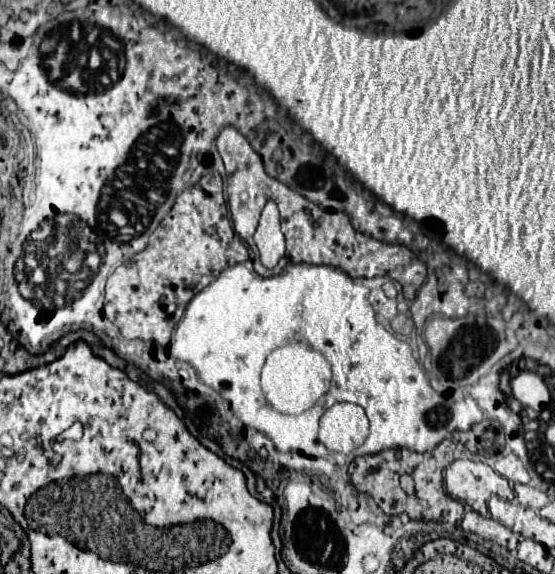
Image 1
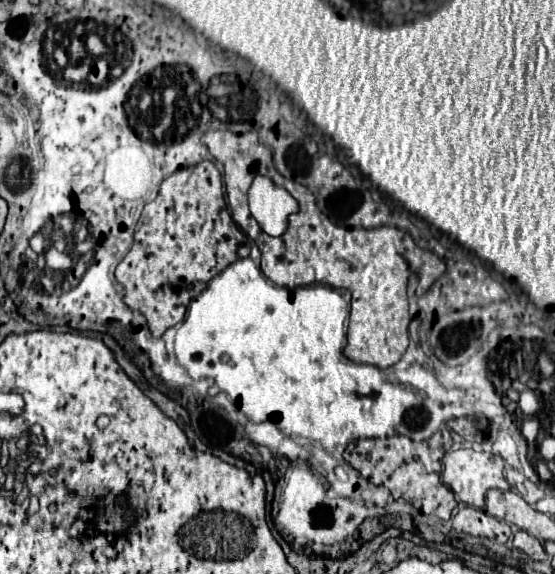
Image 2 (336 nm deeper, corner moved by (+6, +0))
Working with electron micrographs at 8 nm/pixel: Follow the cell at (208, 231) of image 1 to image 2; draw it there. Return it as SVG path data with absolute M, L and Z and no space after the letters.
M204 160L196 166L174 172L162 182L158 196L142 210L140 224L134 234L134 246L118 264L116 280L124 288L126 306L134 312L140 312L146 318L150 334L154 338L160 338L168 328L172 328L184 318L188 304L206 288L210 278L222 272L228 264L246 258L248 254L250 238L232 222L226 210L220 172L214 162Z

